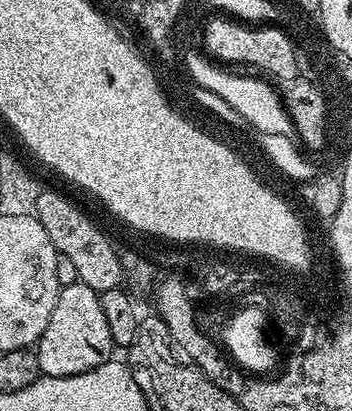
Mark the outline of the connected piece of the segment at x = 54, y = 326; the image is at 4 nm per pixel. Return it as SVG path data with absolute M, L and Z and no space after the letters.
M82 282L61 286L54 313L50 313L50 321L34 350L41 376L44 377L85 375L90 369L113 358L114 344L110 328L106 325L106 316L102 313L98 292Z

